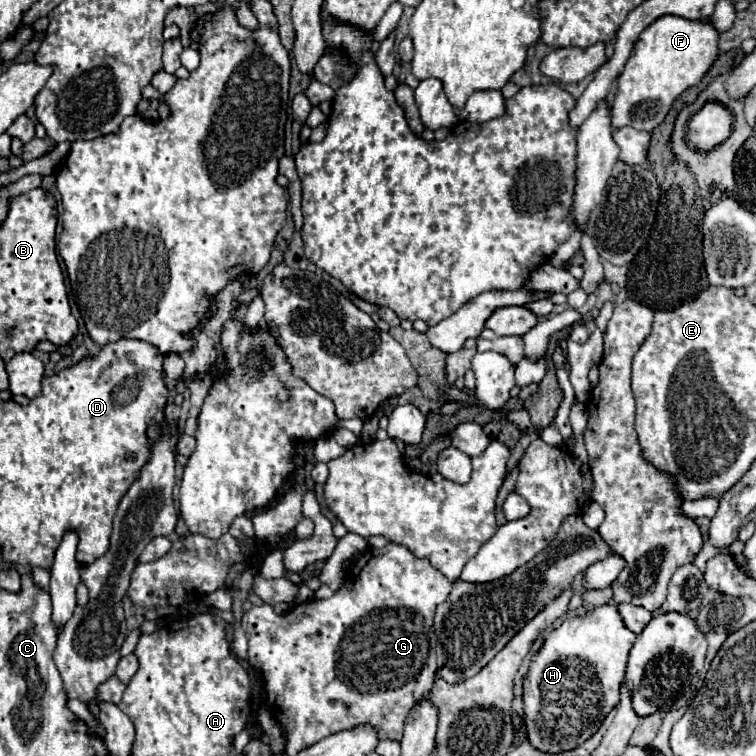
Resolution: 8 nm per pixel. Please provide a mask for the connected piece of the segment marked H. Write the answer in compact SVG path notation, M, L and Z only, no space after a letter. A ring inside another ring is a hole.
M616 604L568 618L548 634L524 678L524 722L536 748L552 754L570 750L600 728L606 714L620 702L620 684L634 640L636 634L620 620Z

